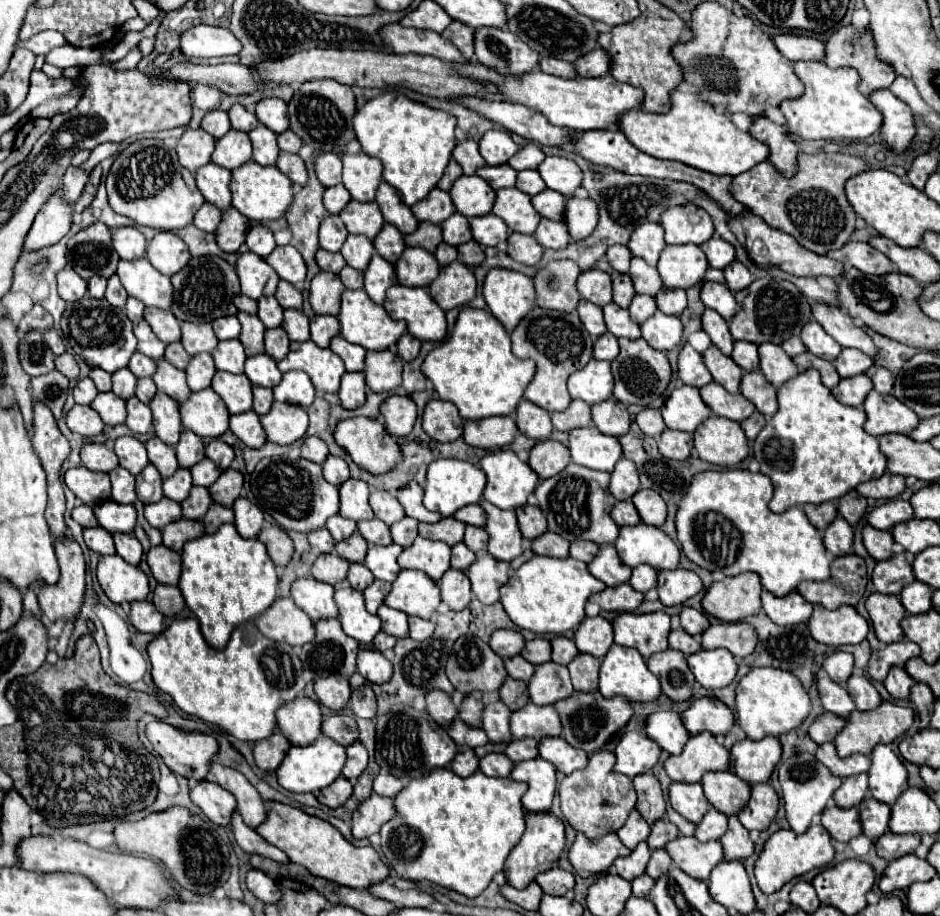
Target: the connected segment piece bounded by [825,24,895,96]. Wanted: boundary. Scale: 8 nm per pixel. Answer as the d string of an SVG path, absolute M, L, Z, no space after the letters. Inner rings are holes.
M845 24L845 26L837 28L829 36L829 40L825 42L825 64L829 64L831 68L837 68L837 66L851 66L851 68L855 68L859 72L859 76L861 76L859 92L863 92L865 96L871 94L873 90L889 88L891 82L895 80L895 70L891 68L891 64L887 64L887 62L877 58L873 32L869 28L857 30L853 24Z

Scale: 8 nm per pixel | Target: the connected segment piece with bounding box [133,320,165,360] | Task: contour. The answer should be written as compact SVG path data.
M143 320L141 324L135 324L135 338L139 340L137 344L137 352L153 358L153 360L161 360L163 352L165 352L165 344L153 334L153 330L149 328L149 324Z

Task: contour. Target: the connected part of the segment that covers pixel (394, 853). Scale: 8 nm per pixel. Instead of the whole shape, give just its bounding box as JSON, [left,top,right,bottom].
[381,768,527,898]

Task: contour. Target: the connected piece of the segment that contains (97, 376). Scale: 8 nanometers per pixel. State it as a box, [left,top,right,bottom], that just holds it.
[89,368,111,392]

